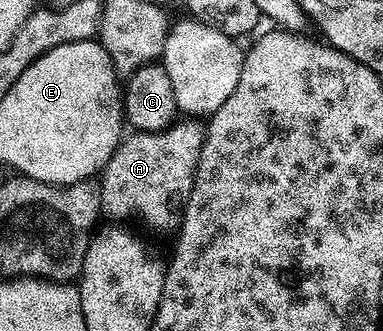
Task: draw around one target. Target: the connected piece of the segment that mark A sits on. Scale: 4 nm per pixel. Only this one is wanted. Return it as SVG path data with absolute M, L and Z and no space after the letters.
M181 118L162 132L130 131L99 173L102 213L113 222L142 220L157 232L172 233L180 225L185 199L193 189L205 129L200 119Z

